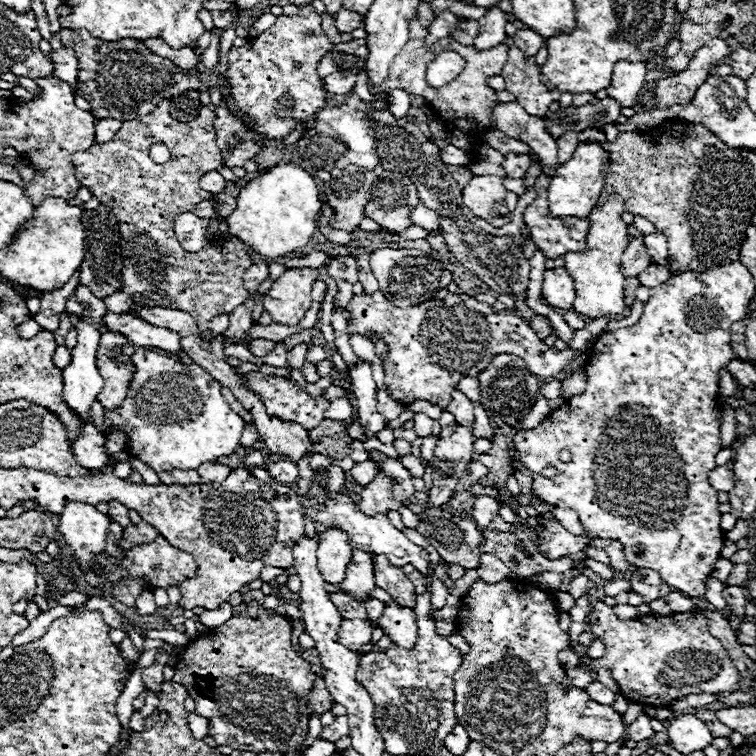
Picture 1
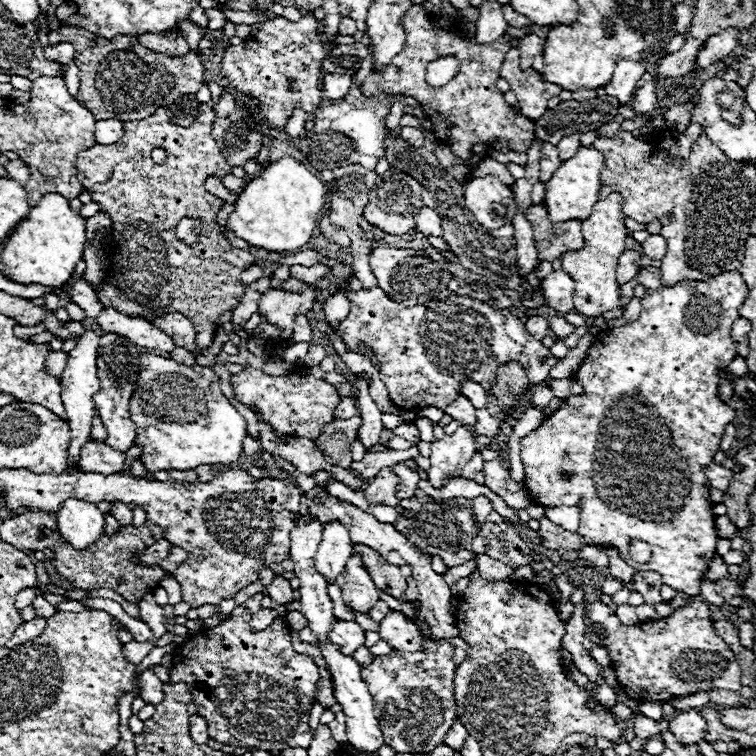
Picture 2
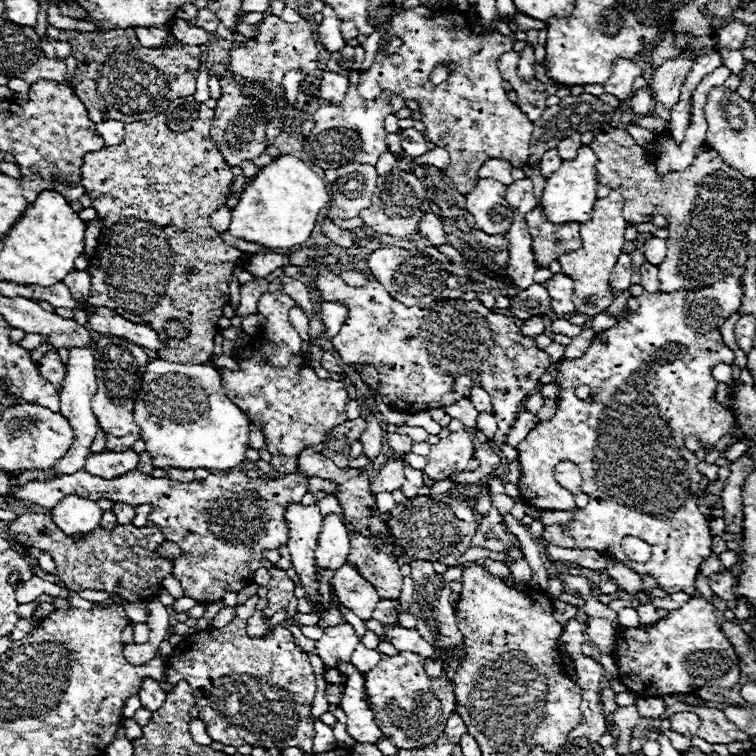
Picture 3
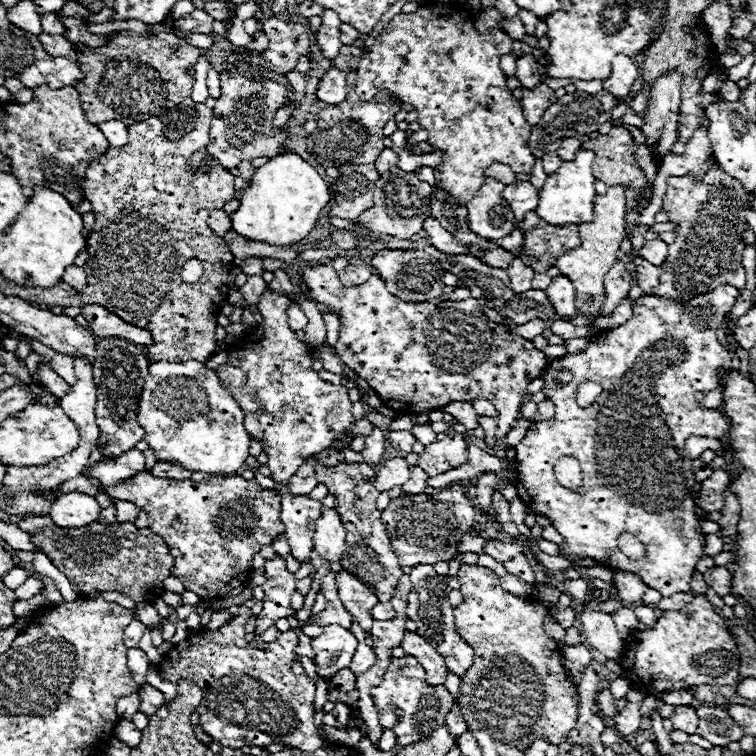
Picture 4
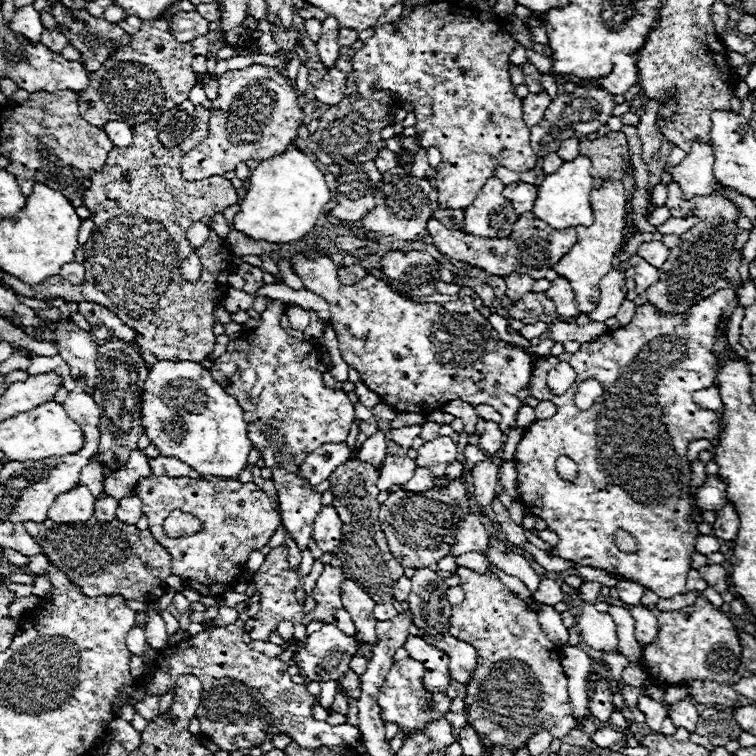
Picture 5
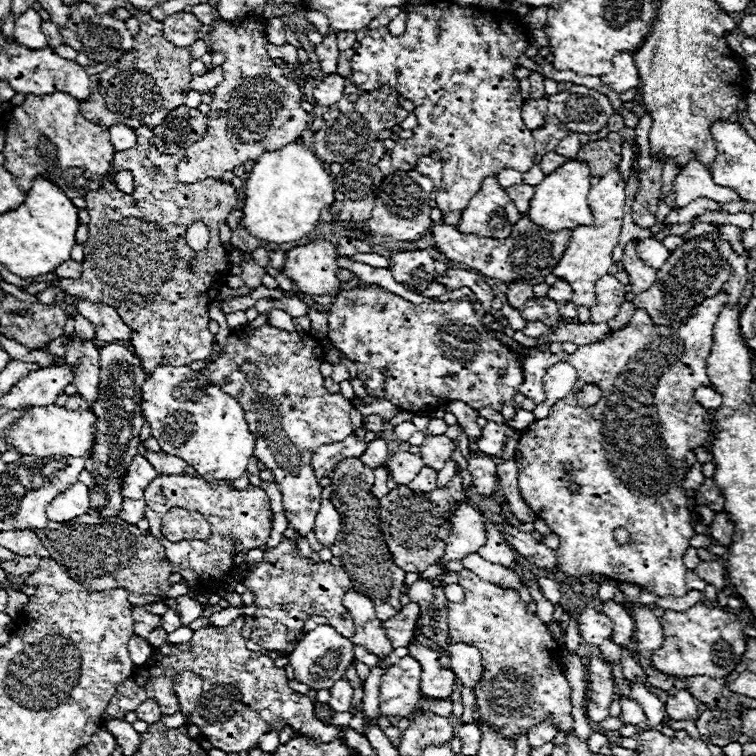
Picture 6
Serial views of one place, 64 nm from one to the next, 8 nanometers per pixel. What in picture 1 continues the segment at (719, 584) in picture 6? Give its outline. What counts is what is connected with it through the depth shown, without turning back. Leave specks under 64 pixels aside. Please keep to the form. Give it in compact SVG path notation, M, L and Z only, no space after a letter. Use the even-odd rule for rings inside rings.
M724 584L724 590L722 590L722 596L726 598L728 606L732 608L732 612L736 616L744 616L744 606L746 606L746 596L744 596L744 588L740 586L732 586L732 584Z

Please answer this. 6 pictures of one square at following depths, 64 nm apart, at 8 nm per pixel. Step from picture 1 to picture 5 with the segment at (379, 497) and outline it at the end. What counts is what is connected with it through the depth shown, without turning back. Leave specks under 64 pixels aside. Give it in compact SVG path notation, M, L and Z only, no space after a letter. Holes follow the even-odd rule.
M406 454L386 456L386 460L382 464L382 474L378 478L378 488L388 490L390 484L398 484L398 486L406 484L414 476L416 468L418 468L416 460Z

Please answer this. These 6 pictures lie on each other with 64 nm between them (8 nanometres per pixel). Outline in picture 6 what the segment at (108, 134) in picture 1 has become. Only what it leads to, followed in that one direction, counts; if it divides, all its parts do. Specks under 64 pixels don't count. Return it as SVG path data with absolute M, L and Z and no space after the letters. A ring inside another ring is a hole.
M114 124L114 126L108 128L108 132L110 132L110 144L114 146L116 152L128 150L128 148L132 148L136 144L134 130L128 128L128 126L124 126L124 124L118 124L118 126Z

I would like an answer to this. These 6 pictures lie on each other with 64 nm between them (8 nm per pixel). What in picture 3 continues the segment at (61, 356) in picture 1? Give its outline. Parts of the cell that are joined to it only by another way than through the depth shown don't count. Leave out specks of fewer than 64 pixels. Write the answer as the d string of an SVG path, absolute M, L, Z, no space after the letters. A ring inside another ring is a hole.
M52 350L52 352L46 352L40 362L38 362L38 372L44 380L48 380L50 384L56 386L56 390L62 390L62 384L64 384L64 366L60 364L58 360L58 354Z

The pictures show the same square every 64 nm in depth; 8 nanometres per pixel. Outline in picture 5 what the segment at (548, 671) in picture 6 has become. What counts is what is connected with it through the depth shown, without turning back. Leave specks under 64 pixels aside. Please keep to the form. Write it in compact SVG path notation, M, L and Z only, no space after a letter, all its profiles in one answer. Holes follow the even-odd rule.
M458 568L456 574L466 598L462 604L452 606L450 634L472 644L478 650L482 670L480 676L476 674L474 680L466 686L464 702L470 706L468 724L472 724L476 732L480 732L482 746L486 750L492 746L506 746L516 752L520 744L528 742L528 736L536 732L534 728L548 728L554 738L562 740L576 726L576 718L572 716L568 682L560 664L562 652L556 652L558 646L540 628L538 614L528 610L528 606L516 594L512 594L494 574L480 576L468 568Z

